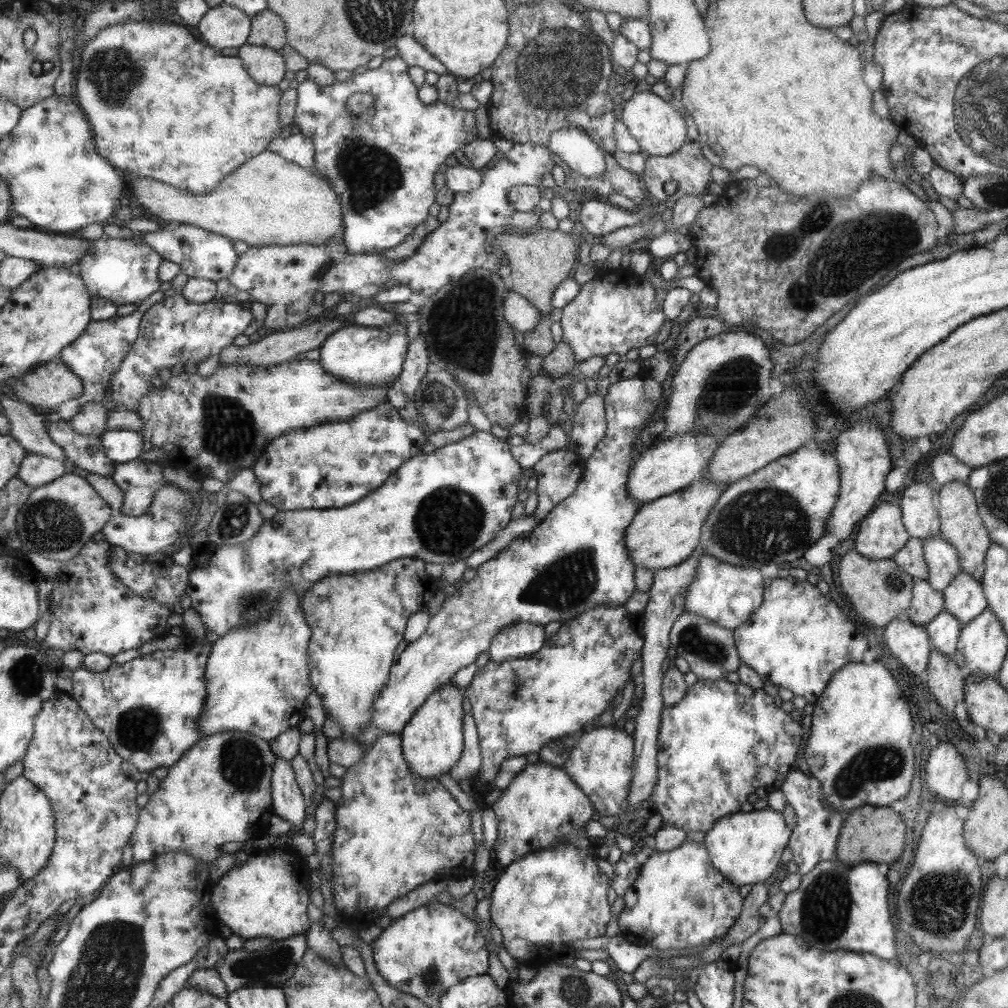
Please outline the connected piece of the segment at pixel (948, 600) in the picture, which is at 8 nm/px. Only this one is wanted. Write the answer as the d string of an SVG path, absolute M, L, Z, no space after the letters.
M962 570L954 576L942 595L944 610L952 614L962 626L977 618L989 606L982 591L982 583Z

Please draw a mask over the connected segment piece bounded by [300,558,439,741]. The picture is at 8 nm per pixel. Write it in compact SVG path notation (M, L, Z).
M403 558L395 559L390 563L381 567L375 567L371 571L353 572L353 574L339 574L339 576L329 576L327 580L319 580L319 584L315 584L315 588L307 590L305 594L302 594L300 604L302 605L302 611L307 612L307 624L311 624L311 632L315 632L315 636L310 636L311 639L311 688L314 693L319 696L321 703L324 705L325 718L330 717L336 722L341 730L341 738L343 740L354 741L355 735L358 735L363 731L363 727L371 722L371 715L374 710L374 700L382 692L382 688L386 686L387 674L390 674L389 668L393 664L393 654L395 654L395 646L401 642L403 638L403 632L405 632L405 622L411 614L419 612L419 610L427 609L427 602L439 589L437 581L426 573L426 563L423 560L416 558Z

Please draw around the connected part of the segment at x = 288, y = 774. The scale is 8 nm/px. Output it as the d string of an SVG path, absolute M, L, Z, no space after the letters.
M274 760L270 791L273 803L271 812L289 825L290 830L300 828L305 820L305 802L302 791L295 780L294 769L289 761Z

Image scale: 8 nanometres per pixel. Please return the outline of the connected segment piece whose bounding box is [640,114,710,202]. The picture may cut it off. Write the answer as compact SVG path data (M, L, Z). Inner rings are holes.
M685 114L684 119L689 128L686 134L686 142L683 146L679 148L669 156L651 156L649 155L644 160L644 169L641 178L641 186L645 190L645 195L649 198L656 199L668 199L675 202L683 196L691 196L691 194L697 194L701 192L703 188L703 166L709 166L709 161L702 155L702 150L699 146L698 132L695 124L690 119L688 114ZM667 180L675 180L677 187L676 191L669 196L663 192L663 183Z

